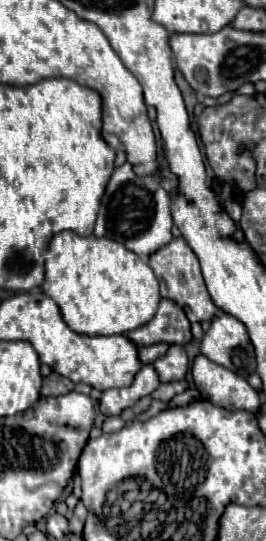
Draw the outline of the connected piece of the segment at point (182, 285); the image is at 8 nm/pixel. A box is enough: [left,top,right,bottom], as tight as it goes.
[149,237,221,323]

